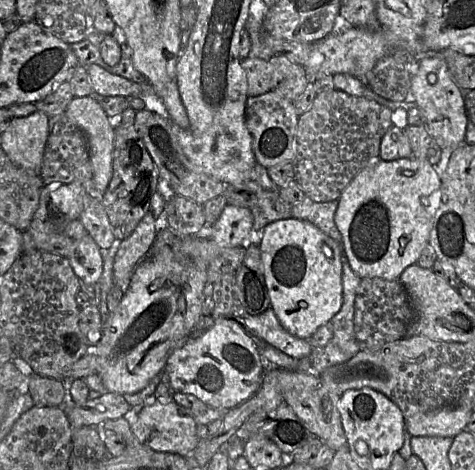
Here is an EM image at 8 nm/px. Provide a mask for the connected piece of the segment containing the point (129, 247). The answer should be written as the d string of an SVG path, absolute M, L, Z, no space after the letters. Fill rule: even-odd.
M148 211L132 234L119 243L114 257L113 283L124 292L133 271L149 254L157 235L156 218Z

